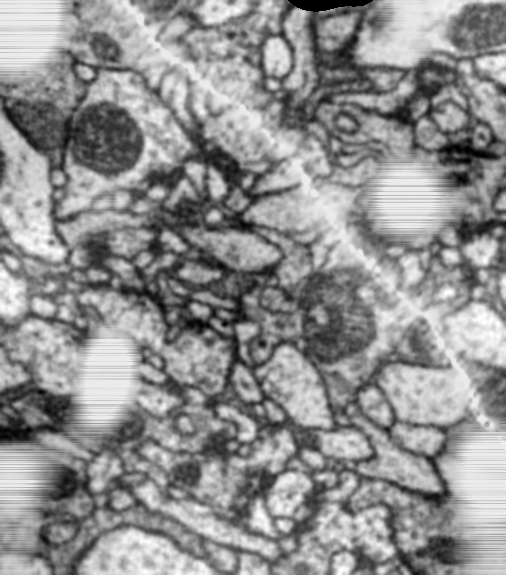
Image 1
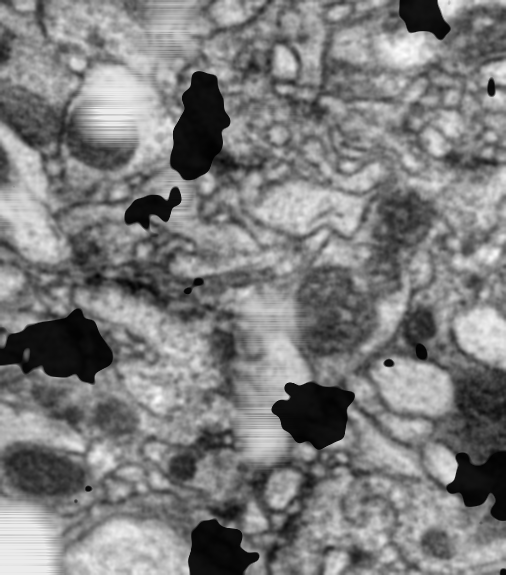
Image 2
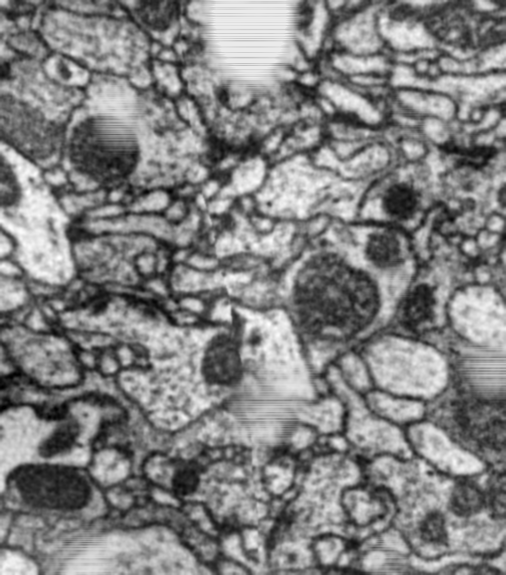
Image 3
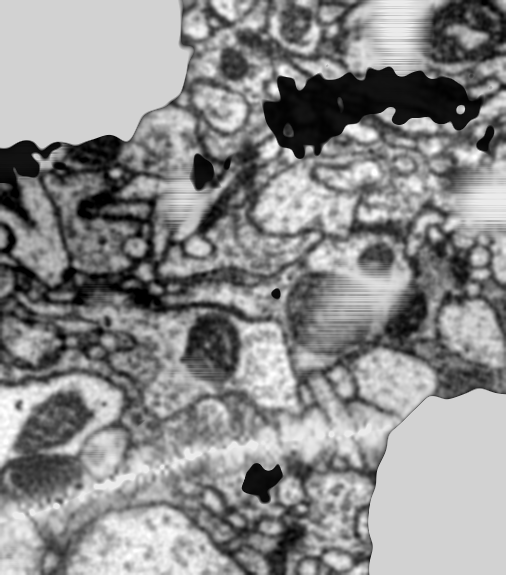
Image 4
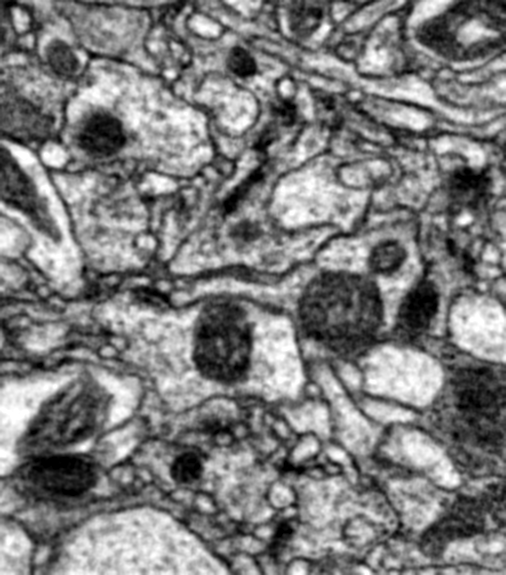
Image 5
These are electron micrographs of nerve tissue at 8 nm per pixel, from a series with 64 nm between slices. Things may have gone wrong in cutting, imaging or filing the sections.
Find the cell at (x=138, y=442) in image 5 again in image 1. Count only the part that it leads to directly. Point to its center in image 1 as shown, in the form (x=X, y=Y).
(x=108, y=465)

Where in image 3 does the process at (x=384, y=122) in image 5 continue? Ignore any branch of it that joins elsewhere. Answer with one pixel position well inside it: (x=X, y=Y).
(x=424, y=104)

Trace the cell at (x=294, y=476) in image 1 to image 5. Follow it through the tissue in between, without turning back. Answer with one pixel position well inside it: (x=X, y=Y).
(x=281, y=496)

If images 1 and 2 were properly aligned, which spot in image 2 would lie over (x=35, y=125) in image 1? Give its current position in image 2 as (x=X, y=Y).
(x=29, y=119)

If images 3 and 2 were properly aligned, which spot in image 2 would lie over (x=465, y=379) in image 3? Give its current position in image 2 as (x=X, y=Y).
(x=467, y=393)

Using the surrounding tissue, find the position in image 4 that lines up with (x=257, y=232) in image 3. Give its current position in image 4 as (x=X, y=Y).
(x=249, y=248)

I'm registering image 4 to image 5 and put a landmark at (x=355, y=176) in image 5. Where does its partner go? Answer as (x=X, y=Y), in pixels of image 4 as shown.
(x=345, y=178)

